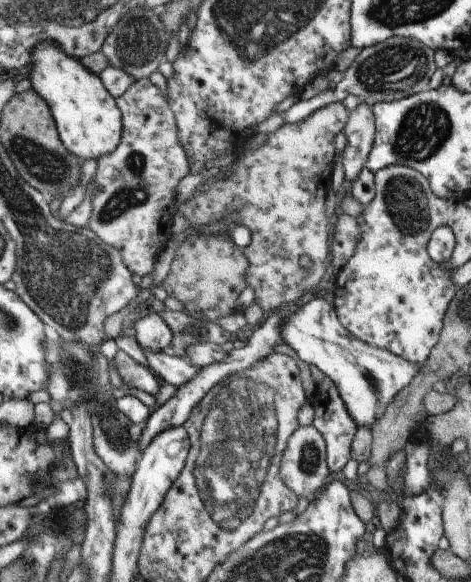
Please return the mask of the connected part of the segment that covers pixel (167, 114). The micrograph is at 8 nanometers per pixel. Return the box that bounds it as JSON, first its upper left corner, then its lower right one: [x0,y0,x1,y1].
[87,77,190,276]

